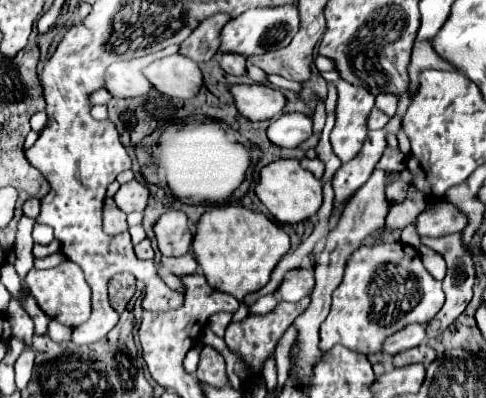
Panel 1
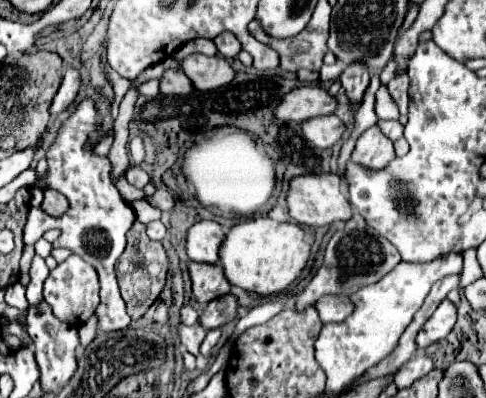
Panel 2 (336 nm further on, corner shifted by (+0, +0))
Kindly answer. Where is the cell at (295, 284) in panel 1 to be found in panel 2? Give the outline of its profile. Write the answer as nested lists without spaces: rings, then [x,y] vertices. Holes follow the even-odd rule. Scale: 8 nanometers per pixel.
[[[326,295],[316,303],[316,311],[324,323],[342,323],[352,313],[352,301],[346,295]]]

